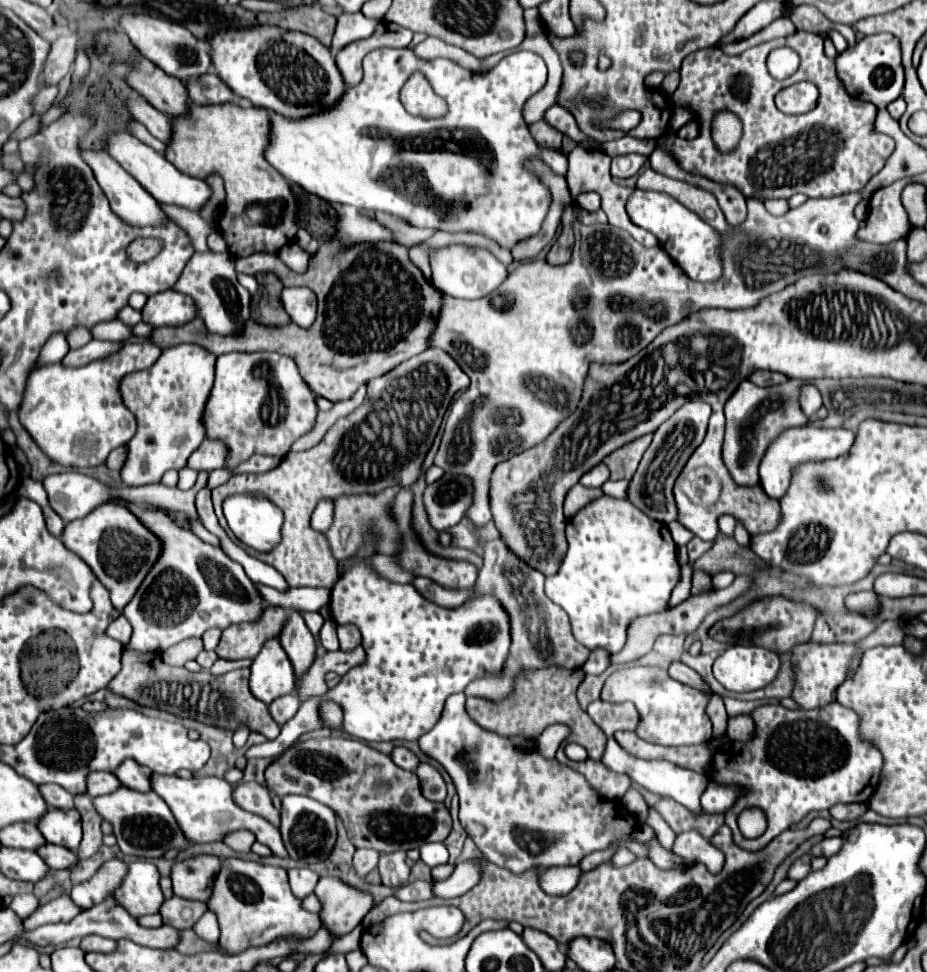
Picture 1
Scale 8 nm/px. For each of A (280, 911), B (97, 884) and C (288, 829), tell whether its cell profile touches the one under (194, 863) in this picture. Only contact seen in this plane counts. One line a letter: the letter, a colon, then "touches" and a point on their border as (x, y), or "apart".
A: touches (214, 881)
B: apart
C: apart

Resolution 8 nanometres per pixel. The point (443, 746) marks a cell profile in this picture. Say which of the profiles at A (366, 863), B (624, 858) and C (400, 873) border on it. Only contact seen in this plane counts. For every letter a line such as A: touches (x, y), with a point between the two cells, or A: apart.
A: apart
B: touches (630, 851)
C: apart

